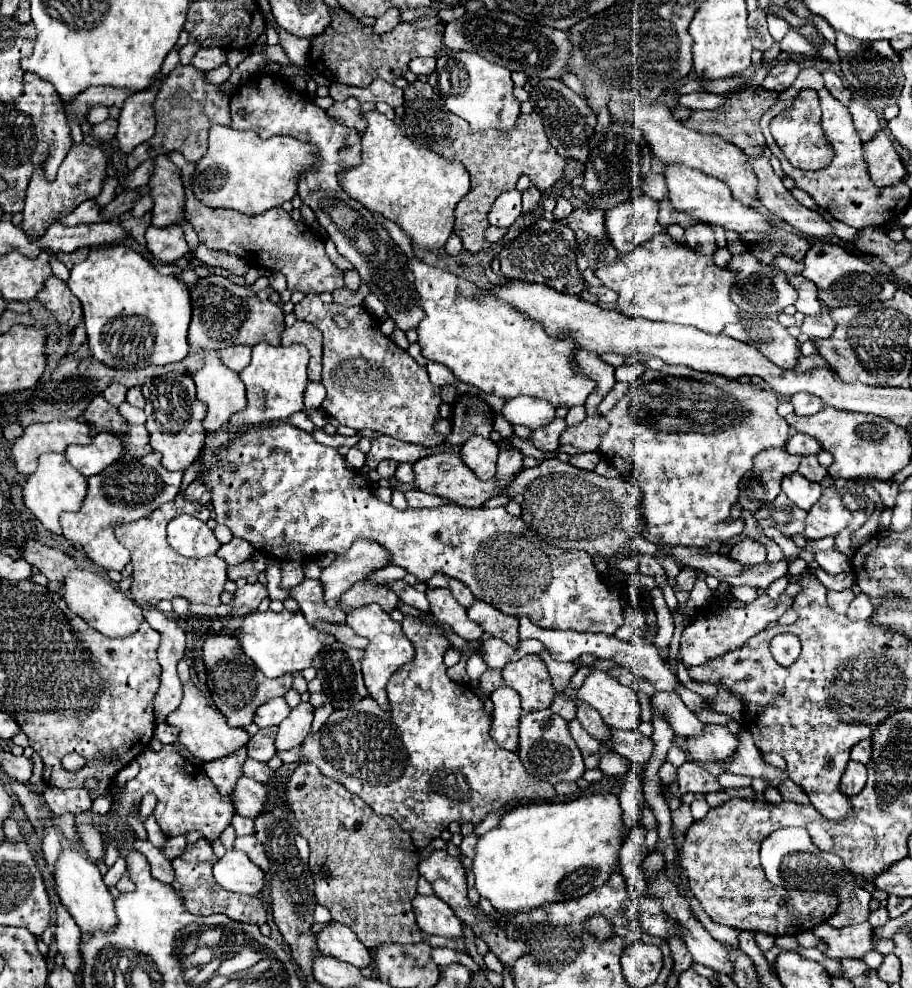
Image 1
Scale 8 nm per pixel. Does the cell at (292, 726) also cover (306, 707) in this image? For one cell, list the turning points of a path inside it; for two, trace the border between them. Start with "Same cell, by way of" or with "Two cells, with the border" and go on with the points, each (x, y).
Same cell, by way of (302, 716)

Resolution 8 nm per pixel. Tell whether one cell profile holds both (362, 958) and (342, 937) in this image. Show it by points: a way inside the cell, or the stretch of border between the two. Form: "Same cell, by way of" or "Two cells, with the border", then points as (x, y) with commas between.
Same cell, by way of (353, 948)

